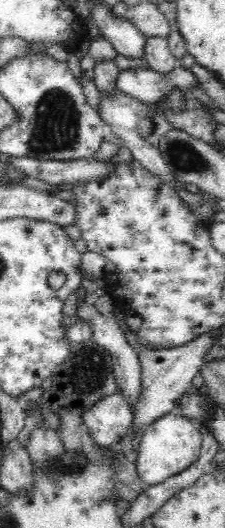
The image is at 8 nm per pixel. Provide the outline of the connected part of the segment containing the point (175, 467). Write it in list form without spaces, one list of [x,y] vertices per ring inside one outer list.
[[[167,413],[158,421],[151,423],[143,429],[143,435],[139,442],[139,451],[136,455],[136,474],[140,482],[147,487],[165,482],[172,476],[178,475],[187,469],[192,463],[198,461],[202,435],[194,421],[182,415]]]

